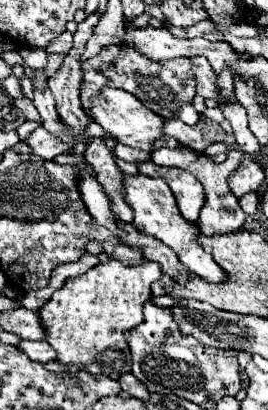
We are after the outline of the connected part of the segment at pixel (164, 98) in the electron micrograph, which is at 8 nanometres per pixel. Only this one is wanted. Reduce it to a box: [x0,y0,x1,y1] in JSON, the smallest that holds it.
[81,44,199,126]

